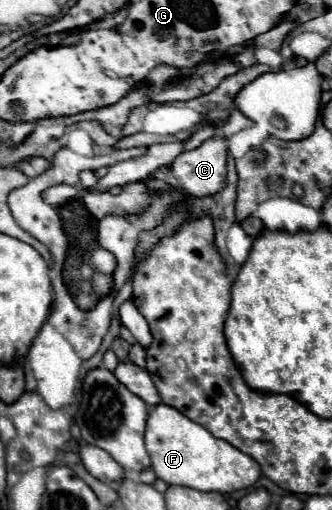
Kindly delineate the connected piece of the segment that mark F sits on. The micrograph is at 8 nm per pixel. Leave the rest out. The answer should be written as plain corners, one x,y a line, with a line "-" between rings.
165,403
153,407
149,413
145,445
151,455
155,475
167,485
183,485
205,493
233,493
255,485
261,475
261,467
253,457
241,453
227,441
213,437
203,425
191,421

